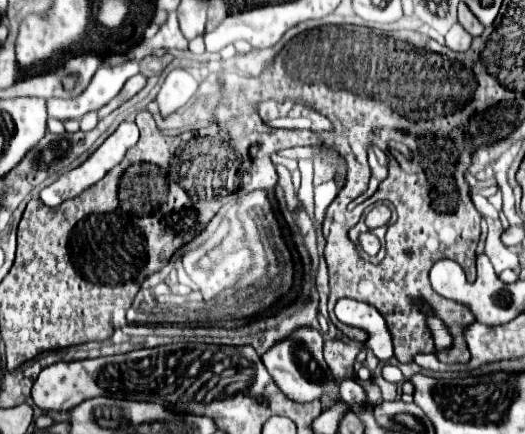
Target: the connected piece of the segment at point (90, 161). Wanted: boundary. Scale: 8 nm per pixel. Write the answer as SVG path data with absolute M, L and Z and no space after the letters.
M126 121L120 123L118 129L116 129L80 167L72 169L70 173L66 173L66 175L62 175L60 179L56 179L52 185L44 187L44 189L40 191L40 199L44 201L44 205L50 205L50 203L64 203L64 201L68 201L68 199L74 199L76 195L82 195L84 189L92 187L92 185L98 183L100 179L104 179L104 175L108 175L108 171L110 171L112 167L116 167L116 165L124 159L126 151L128 151L130 147L134 147L136 143L138 143L138 127L136 127L136 123L126 123Z

